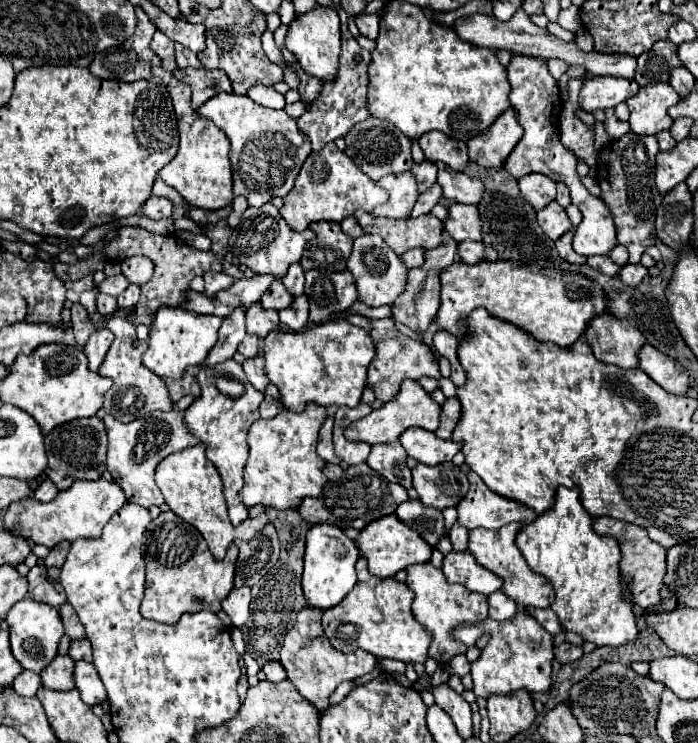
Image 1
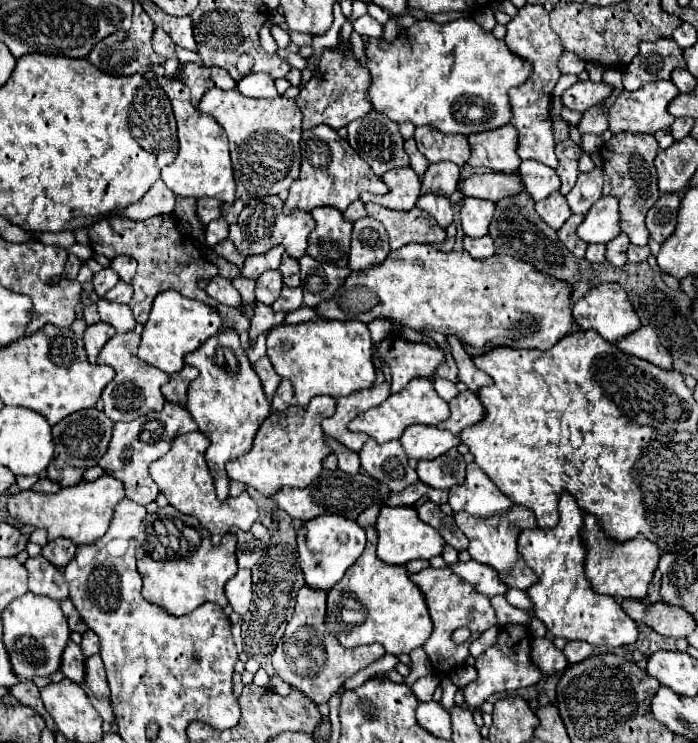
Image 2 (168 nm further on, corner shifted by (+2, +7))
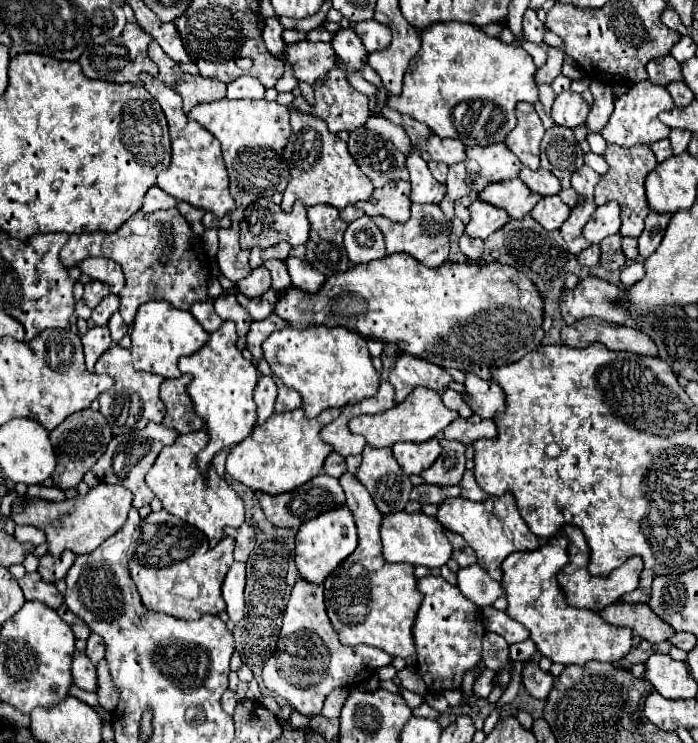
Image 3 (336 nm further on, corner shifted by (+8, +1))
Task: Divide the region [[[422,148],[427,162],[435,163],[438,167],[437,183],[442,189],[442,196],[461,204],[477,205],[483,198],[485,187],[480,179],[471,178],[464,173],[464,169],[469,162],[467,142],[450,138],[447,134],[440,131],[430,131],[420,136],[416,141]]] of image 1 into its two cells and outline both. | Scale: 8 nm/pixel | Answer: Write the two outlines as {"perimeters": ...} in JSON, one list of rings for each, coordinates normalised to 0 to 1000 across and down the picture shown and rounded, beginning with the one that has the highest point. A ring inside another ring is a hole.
{"perimeters":[[[[616,176],[596,190],[612,218],[635,219],[652,231],[662,231],[672,218],[669,191],[645,186],[630,176]]],[[[623,219],[628,225],[626,246],[633,254],[633,264],[660,275],[683,276],[692,266],[695,252],[688,241],[669,237],[665,230],[652,231],[635,219]]]]}

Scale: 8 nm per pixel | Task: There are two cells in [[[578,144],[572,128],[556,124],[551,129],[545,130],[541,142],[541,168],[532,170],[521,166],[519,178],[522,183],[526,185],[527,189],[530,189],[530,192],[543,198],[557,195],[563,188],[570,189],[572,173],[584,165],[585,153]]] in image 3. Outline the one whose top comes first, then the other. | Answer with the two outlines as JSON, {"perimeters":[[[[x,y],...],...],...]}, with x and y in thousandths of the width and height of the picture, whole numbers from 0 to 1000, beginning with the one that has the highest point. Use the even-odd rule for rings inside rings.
{"perimeters":[[[[799,167],[777,186],[774,223],[799,238],[808,254],[817,254],[819,233],[837,222],[838,206],[828,194],[819,172]]],[[[746,223],[744,240],[755,254],[759,254],[759,258],[768,260],[778,266],[798,262],[807,254],[799,238],[788,234],[779,226],[762,229]]]]}

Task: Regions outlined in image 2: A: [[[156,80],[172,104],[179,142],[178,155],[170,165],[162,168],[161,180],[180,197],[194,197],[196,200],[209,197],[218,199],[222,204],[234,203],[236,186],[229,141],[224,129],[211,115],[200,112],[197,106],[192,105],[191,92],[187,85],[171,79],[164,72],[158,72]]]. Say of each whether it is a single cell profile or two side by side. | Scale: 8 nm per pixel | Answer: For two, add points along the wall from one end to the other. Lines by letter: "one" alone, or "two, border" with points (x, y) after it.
A: one

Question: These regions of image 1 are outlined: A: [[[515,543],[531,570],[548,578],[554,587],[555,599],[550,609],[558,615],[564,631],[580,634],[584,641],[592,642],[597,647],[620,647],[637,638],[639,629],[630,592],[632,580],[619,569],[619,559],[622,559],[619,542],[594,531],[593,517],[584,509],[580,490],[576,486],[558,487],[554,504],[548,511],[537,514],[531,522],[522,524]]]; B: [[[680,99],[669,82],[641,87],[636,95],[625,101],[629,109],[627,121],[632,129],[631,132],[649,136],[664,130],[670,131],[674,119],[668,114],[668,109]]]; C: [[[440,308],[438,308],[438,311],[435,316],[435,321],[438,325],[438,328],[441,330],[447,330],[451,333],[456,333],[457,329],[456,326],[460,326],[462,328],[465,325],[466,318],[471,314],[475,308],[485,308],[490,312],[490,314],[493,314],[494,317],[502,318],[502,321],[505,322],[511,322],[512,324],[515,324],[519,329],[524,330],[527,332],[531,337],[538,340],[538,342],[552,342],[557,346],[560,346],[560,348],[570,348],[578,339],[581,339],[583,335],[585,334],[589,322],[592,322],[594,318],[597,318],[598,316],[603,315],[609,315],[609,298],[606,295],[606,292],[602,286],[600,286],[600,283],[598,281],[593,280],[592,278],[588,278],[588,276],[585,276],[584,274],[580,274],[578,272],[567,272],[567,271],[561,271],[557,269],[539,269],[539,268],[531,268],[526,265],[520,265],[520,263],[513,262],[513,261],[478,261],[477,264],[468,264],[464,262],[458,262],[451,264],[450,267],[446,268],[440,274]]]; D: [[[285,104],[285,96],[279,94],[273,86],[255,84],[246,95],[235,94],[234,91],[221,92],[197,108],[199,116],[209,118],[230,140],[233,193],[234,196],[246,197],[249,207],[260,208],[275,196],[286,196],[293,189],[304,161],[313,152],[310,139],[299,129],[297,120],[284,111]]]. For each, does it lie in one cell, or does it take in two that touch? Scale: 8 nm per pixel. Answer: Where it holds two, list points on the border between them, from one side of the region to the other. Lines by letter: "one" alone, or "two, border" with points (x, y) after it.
A: one
B: one
C: one
D: two, border (246, 95), (260, 105), (274, 109), (283, 109)

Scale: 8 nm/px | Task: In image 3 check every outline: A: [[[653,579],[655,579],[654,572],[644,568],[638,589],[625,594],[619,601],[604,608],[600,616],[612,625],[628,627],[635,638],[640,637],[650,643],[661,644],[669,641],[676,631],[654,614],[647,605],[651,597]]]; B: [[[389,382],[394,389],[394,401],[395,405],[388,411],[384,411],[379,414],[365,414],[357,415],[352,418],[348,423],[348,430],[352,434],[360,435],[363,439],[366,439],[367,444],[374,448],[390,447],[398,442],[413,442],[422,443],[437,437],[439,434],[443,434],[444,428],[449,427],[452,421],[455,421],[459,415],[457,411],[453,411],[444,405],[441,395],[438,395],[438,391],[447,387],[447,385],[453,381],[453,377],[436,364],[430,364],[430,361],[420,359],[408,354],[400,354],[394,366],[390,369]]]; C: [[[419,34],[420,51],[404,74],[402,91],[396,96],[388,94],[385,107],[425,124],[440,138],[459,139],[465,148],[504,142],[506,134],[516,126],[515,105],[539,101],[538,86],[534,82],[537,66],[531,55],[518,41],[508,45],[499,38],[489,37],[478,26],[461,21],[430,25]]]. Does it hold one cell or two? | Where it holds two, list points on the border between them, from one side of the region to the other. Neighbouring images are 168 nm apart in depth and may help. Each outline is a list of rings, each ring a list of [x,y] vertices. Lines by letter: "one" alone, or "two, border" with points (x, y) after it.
A: two, border (619, 601), (633, 603), (646, 603)
B: two, border (437, 392), (432, 388), (418, 385), (400, 402), (395, 403)
C: one

